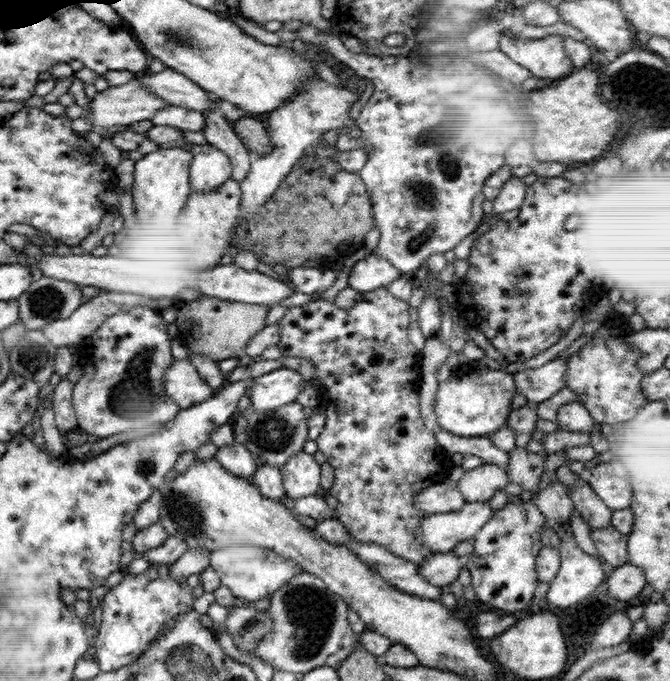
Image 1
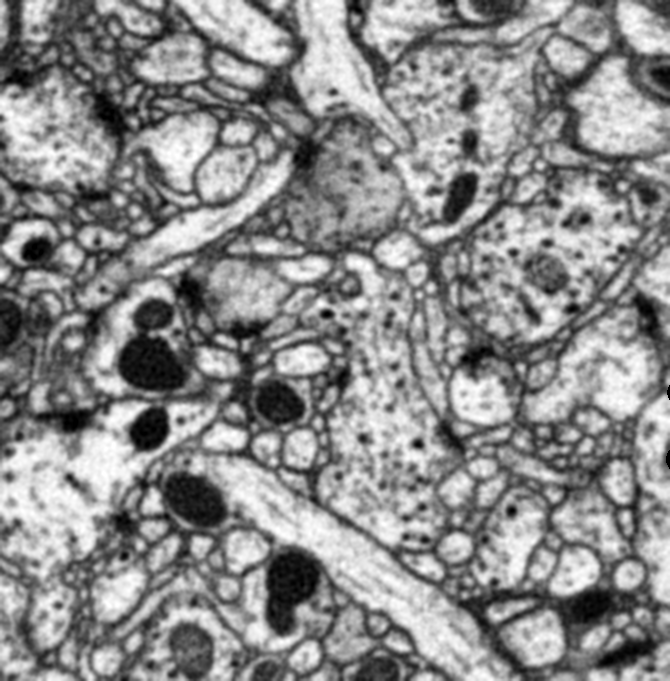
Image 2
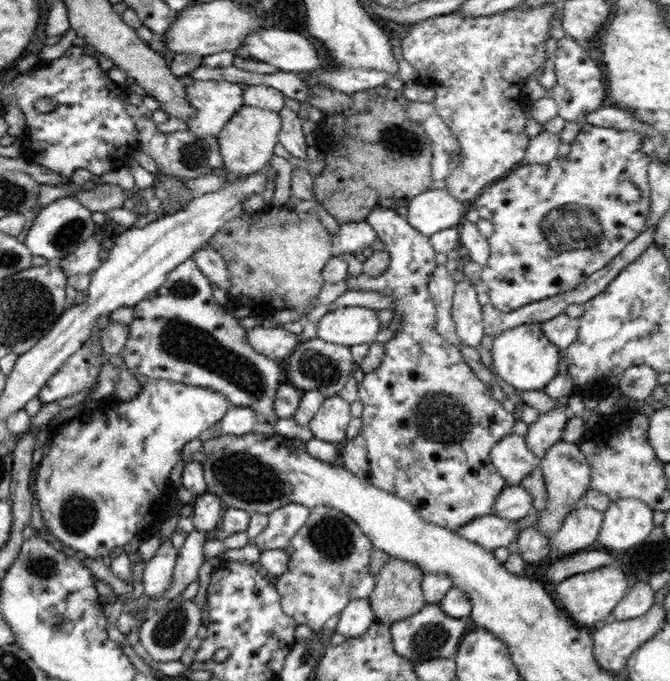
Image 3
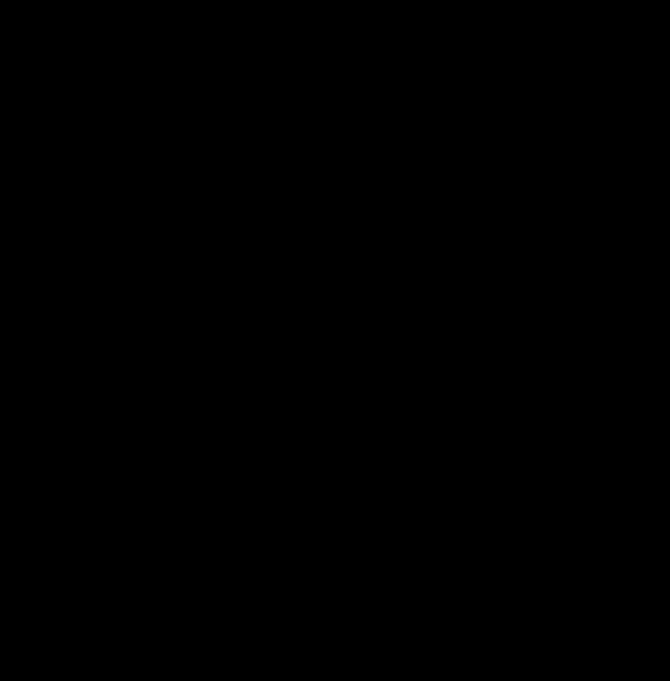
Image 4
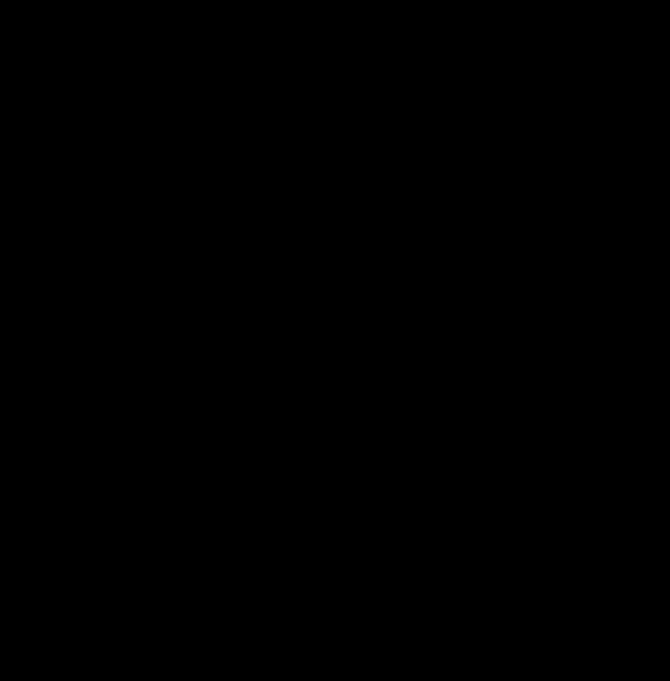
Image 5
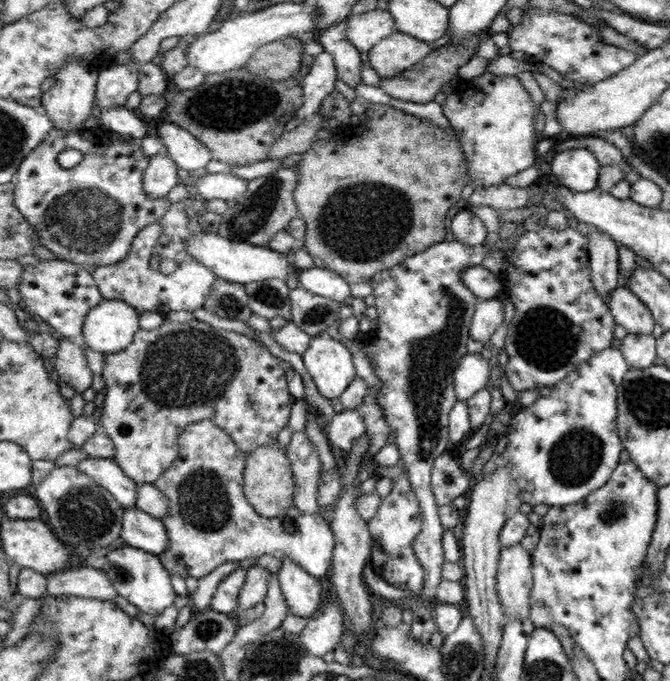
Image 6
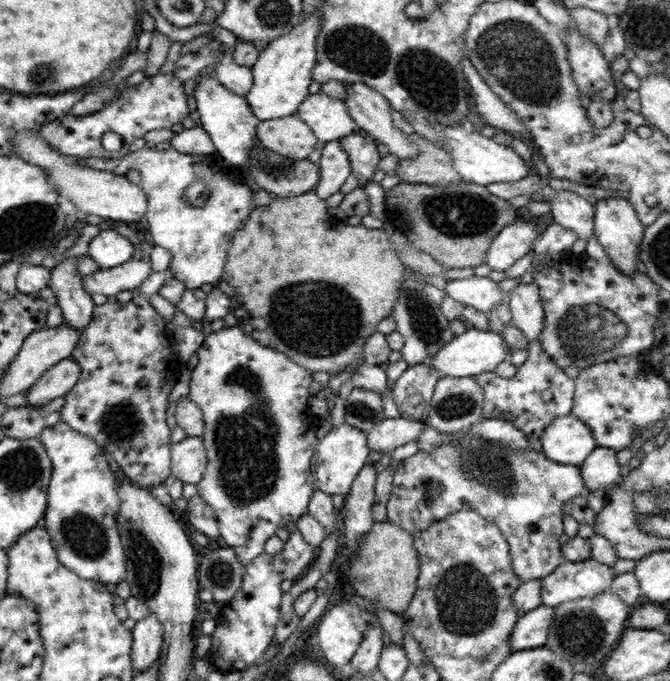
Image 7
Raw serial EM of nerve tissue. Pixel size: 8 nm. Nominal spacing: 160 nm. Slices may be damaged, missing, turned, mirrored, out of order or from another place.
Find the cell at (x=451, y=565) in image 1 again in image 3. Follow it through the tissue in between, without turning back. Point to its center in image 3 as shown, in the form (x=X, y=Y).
(x=513, y=503)

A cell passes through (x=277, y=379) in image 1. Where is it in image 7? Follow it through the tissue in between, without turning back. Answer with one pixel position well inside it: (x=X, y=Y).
(x=474, y=352)

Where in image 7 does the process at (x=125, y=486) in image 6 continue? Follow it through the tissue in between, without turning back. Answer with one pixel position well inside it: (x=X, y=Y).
(x=569, y=581)

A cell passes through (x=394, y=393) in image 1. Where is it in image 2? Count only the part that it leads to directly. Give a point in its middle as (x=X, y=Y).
(x=387, y=450)

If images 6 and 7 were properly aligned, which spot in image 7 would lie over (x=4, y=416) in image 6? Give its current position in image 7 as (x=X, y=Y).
(x=659, y=531)

